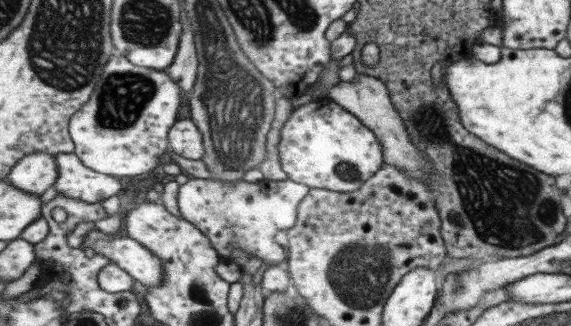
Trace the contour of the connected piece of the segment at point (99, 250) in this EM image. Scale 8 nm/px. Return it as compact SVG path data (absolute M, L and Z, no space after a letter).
M91 230L84 236L83 248L91 248L101 259L113 259L133 280L146 287L158 286L163 279L163 264L159 258L129 237L113 237L113 234Z

